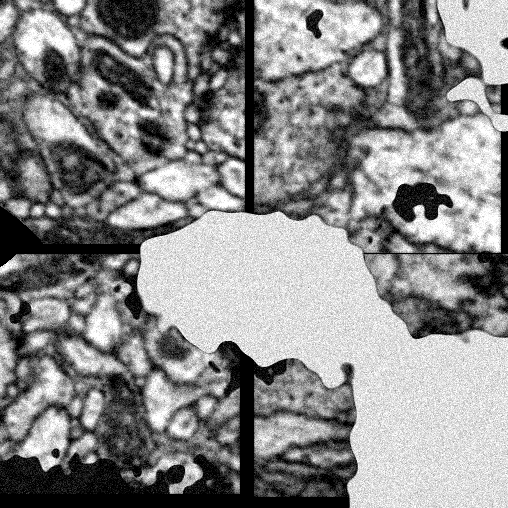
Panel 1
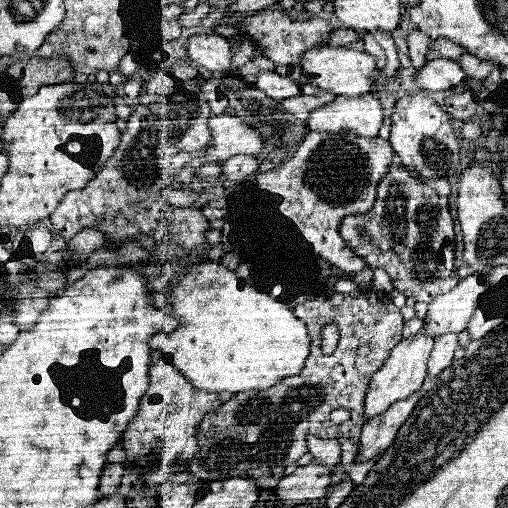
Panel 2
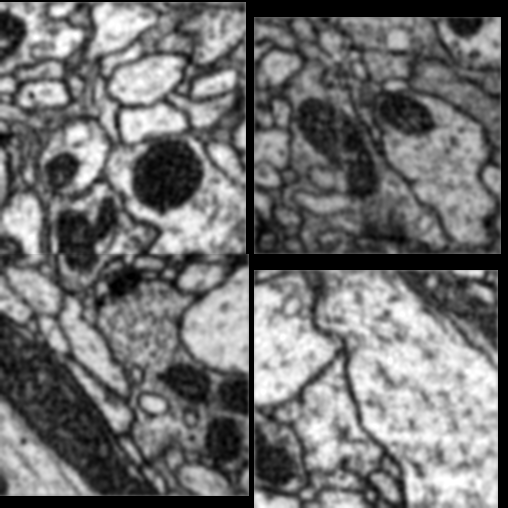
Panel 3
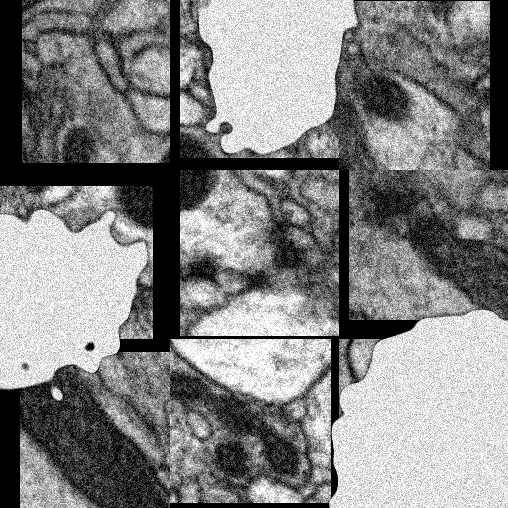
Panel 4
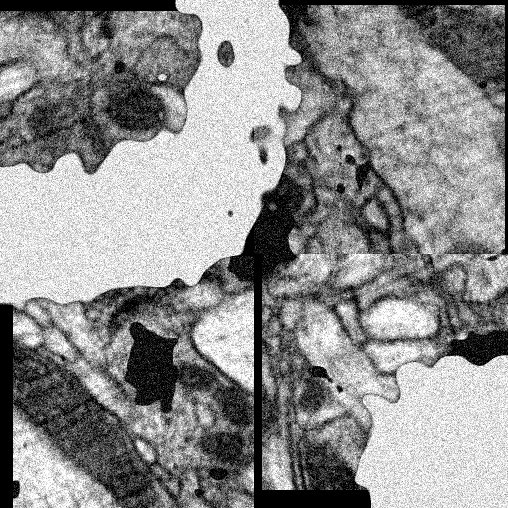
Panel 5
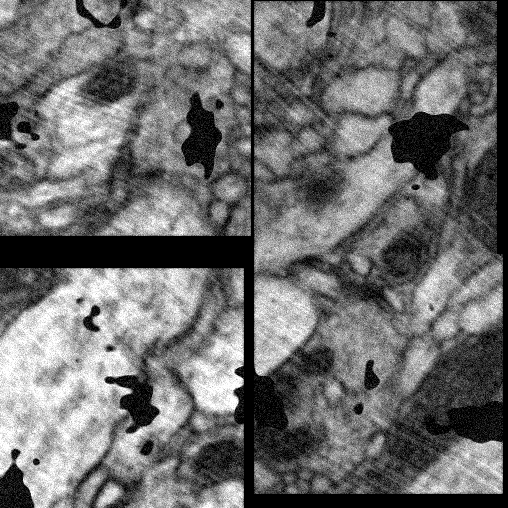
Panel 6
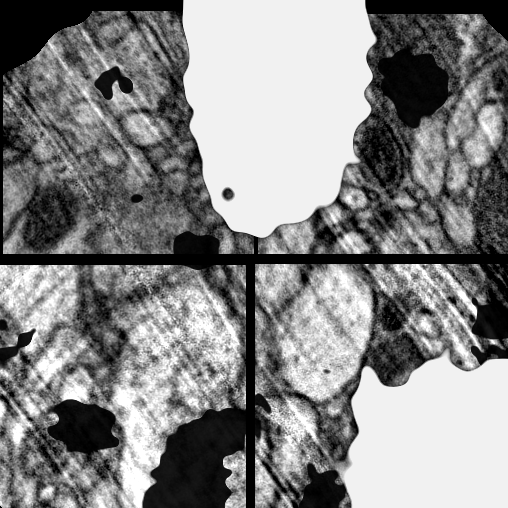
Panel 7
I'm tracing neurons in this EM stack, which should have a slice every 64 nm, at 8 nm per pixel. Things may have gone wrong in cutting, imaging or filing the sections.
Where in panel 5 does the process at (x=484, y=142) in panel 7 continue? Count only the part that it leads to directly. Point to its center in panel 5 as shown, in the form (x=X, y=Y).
(x=24, y=330)

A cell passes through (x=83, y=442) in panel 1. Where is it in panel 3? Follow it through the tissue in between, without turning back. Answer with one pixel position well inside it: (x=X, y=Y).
(x=204, y=114)

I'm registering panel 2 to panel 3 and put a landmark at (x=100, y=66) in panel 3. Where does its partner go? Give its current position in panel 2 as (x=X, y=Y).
(x=396, y=50)

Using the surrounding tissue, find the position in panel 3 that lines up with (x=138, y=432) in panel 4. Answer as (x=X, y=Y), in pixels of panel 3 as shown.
(x=100, y=394)

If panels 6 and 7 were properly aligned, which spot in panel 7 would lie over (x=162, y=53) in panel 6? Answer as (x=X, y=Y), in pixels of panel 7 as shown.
(x=77, y=171)

